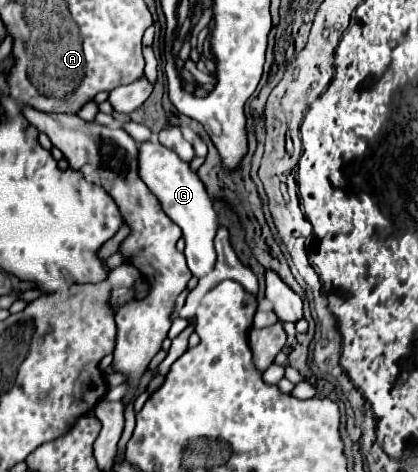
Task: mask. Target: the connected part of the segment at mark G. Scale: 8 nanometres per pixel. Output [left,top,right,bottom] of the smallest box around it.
[139,141,217,277]

